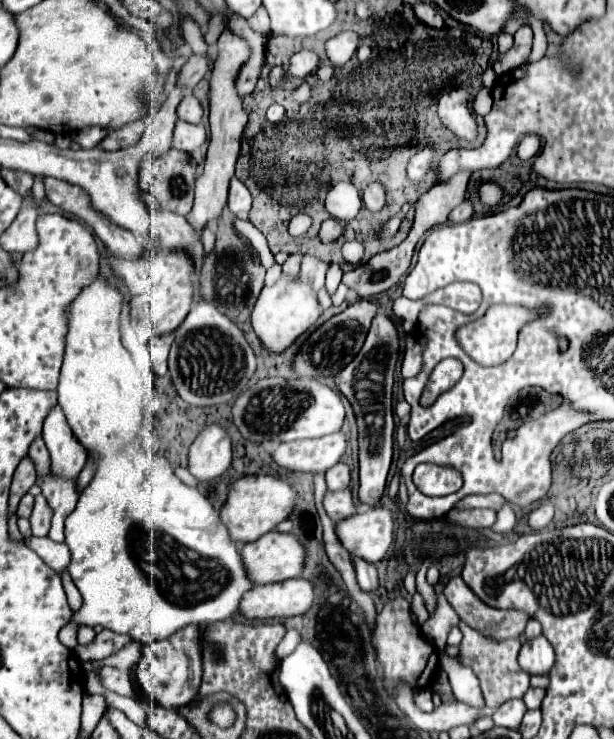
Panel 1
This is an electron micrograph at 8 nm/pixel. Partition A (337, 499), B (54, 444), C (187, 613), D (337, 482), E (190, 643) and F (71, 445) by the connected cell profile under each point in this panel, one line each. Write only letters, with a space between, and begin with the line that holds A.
A
B F
C
D
E

